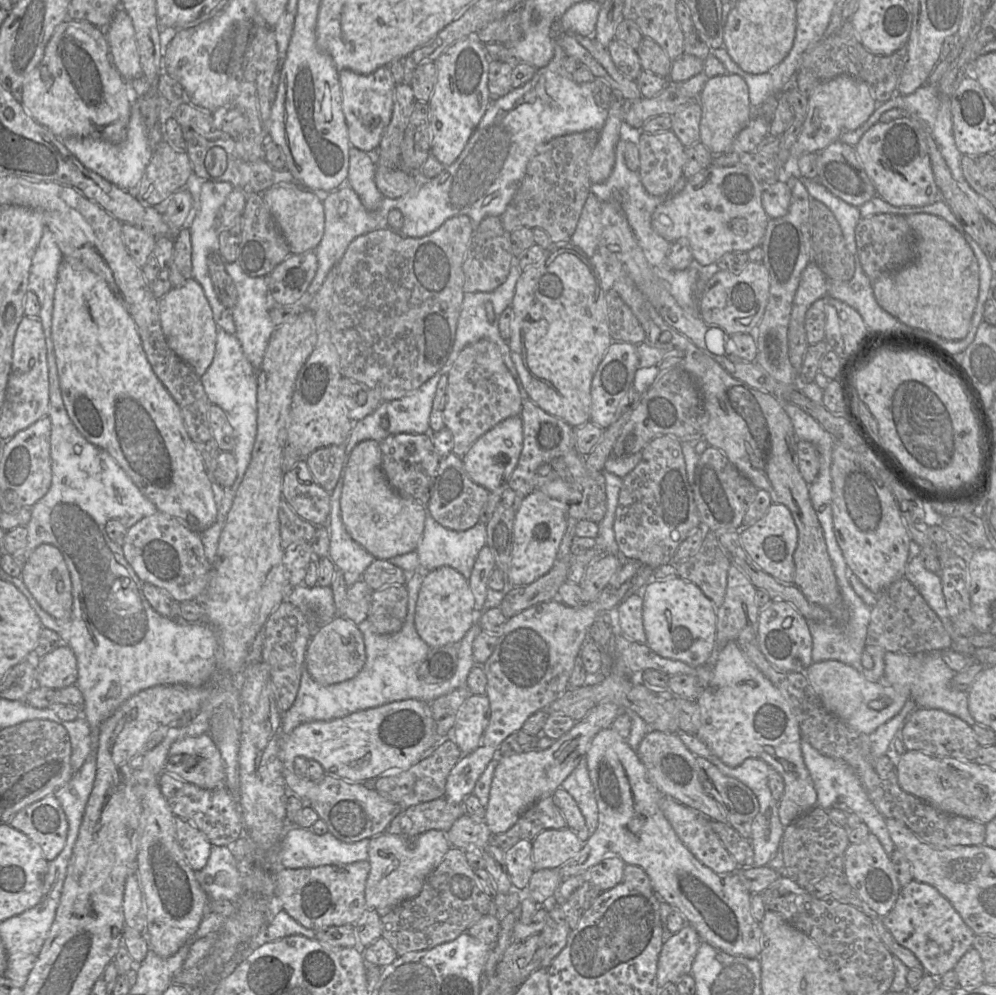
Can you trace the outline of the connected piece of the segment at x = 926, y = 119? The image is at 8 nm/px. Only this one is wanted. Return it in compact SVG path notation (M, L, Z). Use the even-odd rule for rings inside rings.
M924 84L922 87L918 88L914 93L909 95L895 94L889 100L878 103L874 112L870 117L857 129L853 131L846 132L839 137L839 140L850 146L855 146L862 135L877 121L879 121L880 116L887 110L892 108L902 109L910 117L918 118L922 123L924 123L927 128L932 133L933 138L937 144L937 147L943 156L947 166L949 167L952 177L957 182L959 188L962 191L969 190L969 184L964 178L961 169L961 158L962 154L956 147L953 129L952 129L952 115L951 115L951 97L944 96L940 93L937 84Z

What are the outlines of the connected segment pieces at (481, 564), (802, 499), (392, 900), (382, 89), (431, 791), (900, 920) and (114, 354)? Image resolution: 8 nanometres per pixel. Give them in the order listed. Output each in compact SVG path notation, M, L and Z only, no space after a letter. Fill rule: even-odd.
M487 545L483 546L478 553L472 573L468 579L469 587L474 597L474 610L476 613L483 611L487 596L487 582L495 567L495 558L491 549Z
M689 340L684 353L681 367L695 379L706 412L703 439L709 446L724 453L730 463L757 489L767 491L772 503L783 504L789 509L798 531L797 547L793 555L794 585L800 589L810 603L829 610L840 620L844 615L841 593L827 551L823 529L811 503L809 485L801 476L797 466L797 442L800 440L794 433L793 425L783 404L773 395L754 389L745 382L732 377L714 359L695 346L691 340Z
M435 829L413 837L393 835L385 831L370 838L370 872L365 887L366 908L384 916L401 902L416 897L426 878L441 863L450 846L446 832Z
M384 65L373 73L363 75L348 69L339 71L342 95L342 110L348 129L350 145L375 153L380 145L383 132L392 116L395 82L389 66Z
M444 738L433 753L420 760L409 769L394 776L375 780L375 790L389 801L397 804L401 810L413 805L444 797L446 781L450 771L459 761L462 752L452 738Z
M915 879L901 888L892 910L885 917L882 917L882 921L896 942L915 955L925 974L935 978L940 978L947 971L954 969L960 958L973 947L975 934L963 921L953 905L936 888Z
M64 258L58 270L52 313L52 340L63 402L70 419L78 431L90 443L108 452L130 477L141 493L160 512L178 519L188 529L198 533L202 533L211 527L217 518L217 502L212 490L212 482L207 474L201 454L188 435L178 404L154 373L144 352L136 324L130 314L114 296L105 280L75 258Z

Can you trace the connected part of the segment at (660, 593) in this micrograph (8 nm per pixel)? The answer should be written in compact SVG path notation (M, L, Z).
M679 576L668 580L652 579L643 591L643 626L646 634L646 645L659 656L679 660L691 667L704 665L715 648L717 608L694 583Z

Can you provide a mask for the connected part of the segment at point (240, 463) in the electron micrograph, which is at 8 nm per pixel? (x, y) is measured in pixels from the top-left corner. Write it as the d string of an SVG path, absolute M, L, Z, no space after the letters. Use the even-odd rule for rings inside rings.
M217 326L216 348L213 361L200 377L205 393L212 405L219 406L234 430L233 455L237 464L237 479L232 486L240 485L252 457L257 433L257 371L246 358L241 343L233 334Z

